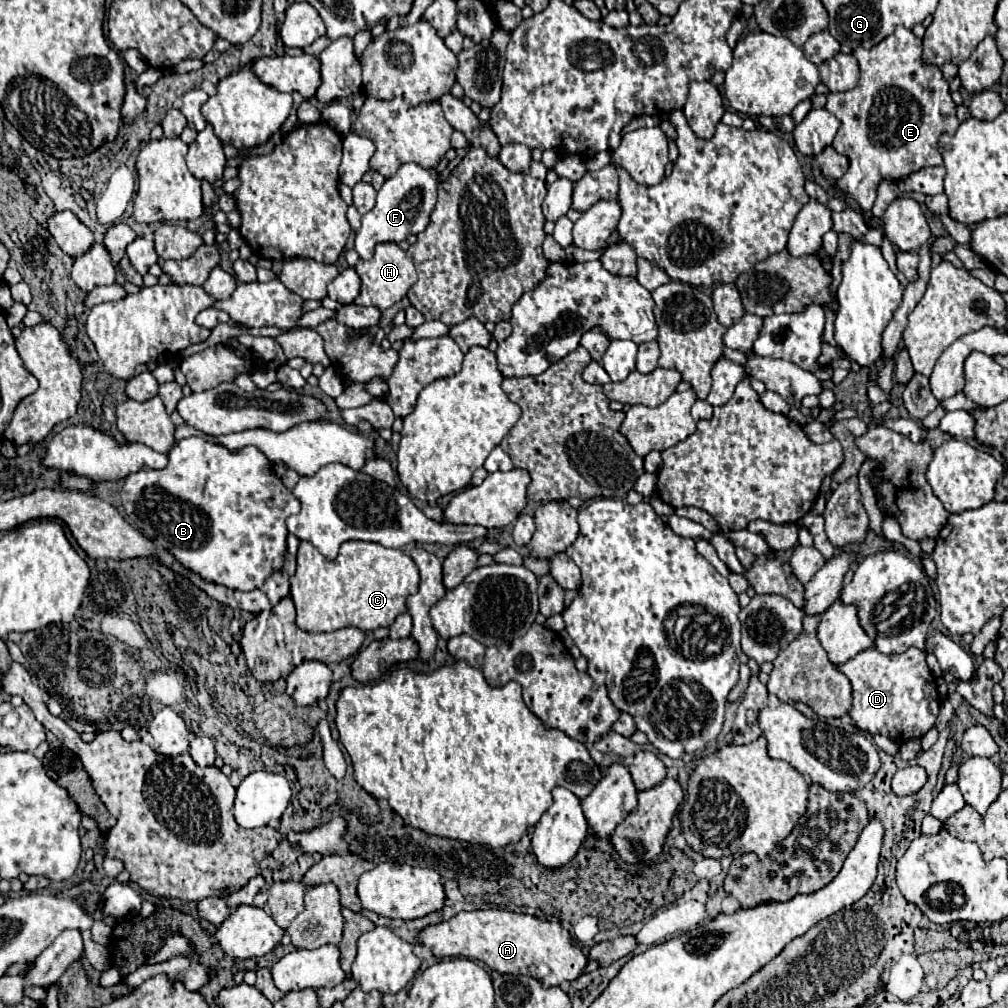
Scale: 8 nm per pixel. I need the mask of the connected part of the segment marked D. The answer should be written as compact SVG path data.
M869 648L859 652L849 662L839 664L837 668L851 680L853 706L849 710L849 716L863 732L871 736L883 734L901 744L927 734L935 726L941 702L935 678L927 668L925 654L921 650L909 648L903 654L885 656L875 648Z

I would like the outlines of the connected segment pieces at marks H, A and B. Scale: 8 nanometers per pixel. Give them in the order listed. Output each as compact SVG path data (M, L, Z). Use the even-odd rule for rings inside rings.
M385 242L379 244L375 248L375 254L371 260L359 260L359 264L355 266L355 272L361 278L361 290L359 296L355 298L355 304L361 306L375 306L379 310L387 310L389 306L393 306L395 302L403 300L407 290L417 282L417 272L413 262L407 258L407 254L393 242Z
M499 908L459 912L451 920L425 926L417 934L419 944L427 946L433 956L463 956L469 960L481 960L491 970L501 974L525 974L537 978L543 986L559 986L565 980L581 976L589 958L571 944L571 936L559 922L539 920L535 916L507 912ZM547 968L547 970L545 970Z
M199 436L179 440L177 446L167 452L167 458L169 462L163 470L143 466L143 470L125 478L121 502L129 520L159 548L169 550L179 564L193 574L199 574L203 580L241 592L261 588L275 570L281 570L287 552L285 520L299 512L299 500L283 486L273 464L255 446L227 450L225 446L207 442Z

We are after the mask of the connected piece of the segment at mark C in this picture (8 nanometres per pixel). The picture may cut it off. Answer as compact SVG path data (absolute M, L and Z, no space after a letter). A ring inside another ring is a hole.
M301 542L291 586L297 626L301 630L333 632L353 626L363 632L373 632L377 628L389 628L395 618L405 612L405 598L419 590L419 570L403 550L373 542L345 542L331 562L327 562L311 542Z

